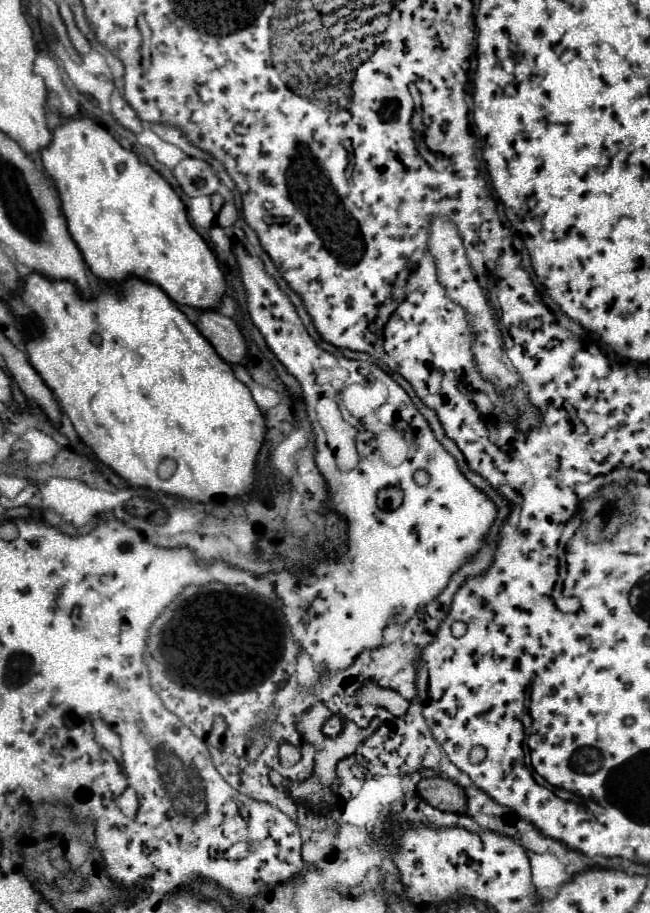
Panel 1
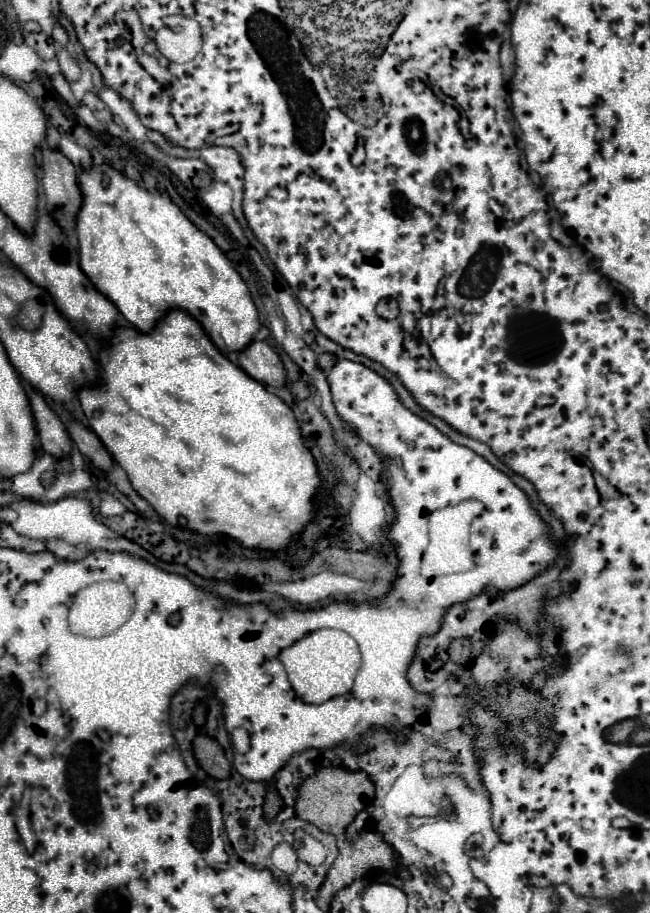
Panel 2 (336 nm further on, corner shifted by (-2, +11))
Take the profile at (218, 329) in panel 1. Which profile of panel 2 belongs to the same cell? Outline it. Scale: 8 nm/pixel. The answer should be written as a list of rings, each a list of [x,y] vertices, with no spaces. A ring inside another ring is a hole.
[[[254,341],[240,353],[240,367],[256,381],[270,387],[286,387],[286,371],[280,357],[264,341]]]

